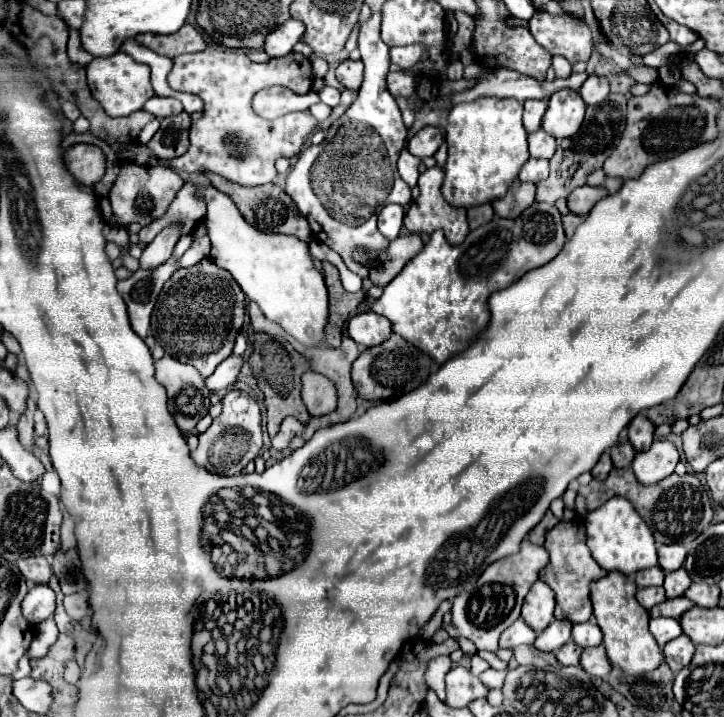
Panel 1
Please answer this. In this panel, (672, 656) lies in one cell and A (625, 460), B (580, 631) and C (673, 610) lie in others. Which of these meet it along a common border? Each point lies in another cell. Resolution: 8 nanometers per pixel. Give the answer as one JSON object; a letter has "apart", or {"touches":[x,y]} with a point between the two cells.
{"A":"apart","B":"apart","C":"apart"}

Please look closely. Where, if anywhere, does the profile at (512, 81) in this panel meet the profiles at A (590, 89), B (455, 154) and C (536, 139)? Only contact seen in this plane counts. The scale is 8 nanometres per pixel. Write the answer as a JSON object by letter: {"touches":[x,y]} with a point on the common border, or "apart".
{"A":{"touches":[582,83]},"B":{"touches":[490,96]},"C":"apart"}

